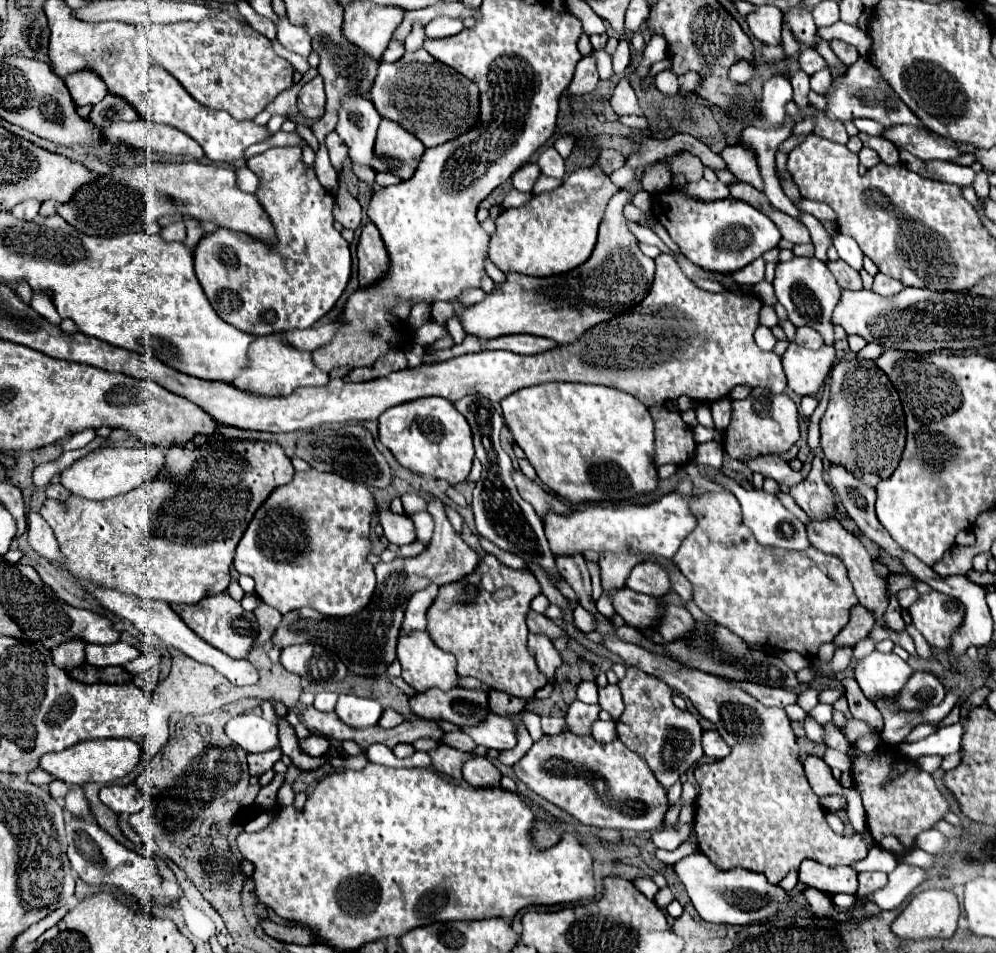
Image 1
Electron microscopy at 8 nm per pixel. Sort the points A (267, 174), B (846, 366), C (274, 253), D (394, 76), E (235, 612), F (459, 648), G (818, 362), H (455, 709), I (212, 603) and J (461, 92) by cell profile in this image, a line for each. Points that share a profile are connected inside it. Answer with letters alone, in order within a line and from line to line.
A C
B
D J
E I
F
G
H

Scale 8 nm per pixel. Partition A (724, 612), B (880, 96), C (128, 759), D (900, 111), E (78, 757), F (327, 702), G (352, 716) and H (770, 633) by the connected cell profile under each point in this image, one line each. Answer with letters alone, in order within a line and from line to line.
A H
B D
C E
F
G

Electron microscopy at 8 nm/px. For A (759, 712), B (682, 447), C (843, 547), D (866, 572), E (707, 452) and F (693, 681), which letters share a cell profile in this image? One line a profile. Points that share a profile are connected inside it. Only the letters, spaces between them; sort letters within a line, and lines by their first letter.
A F
B
C D
E

